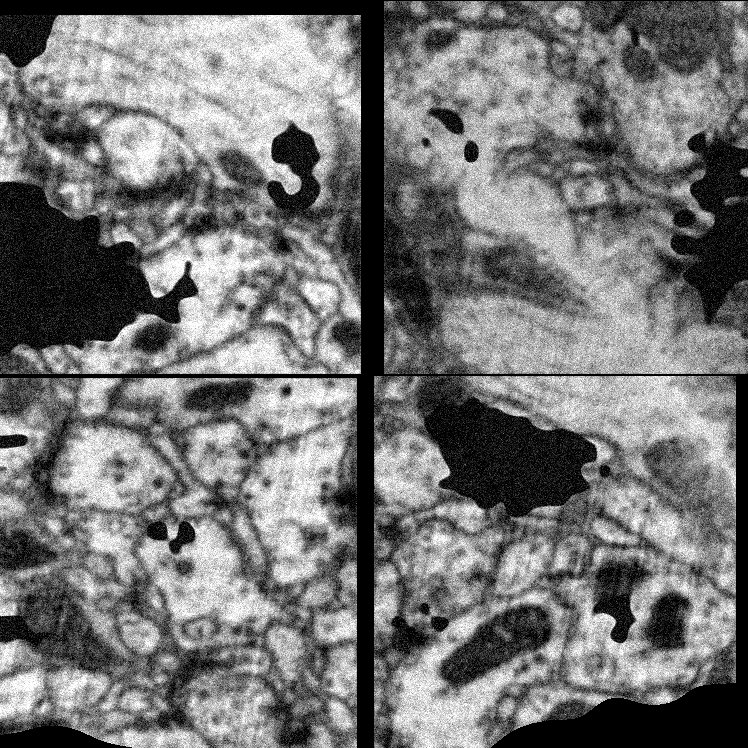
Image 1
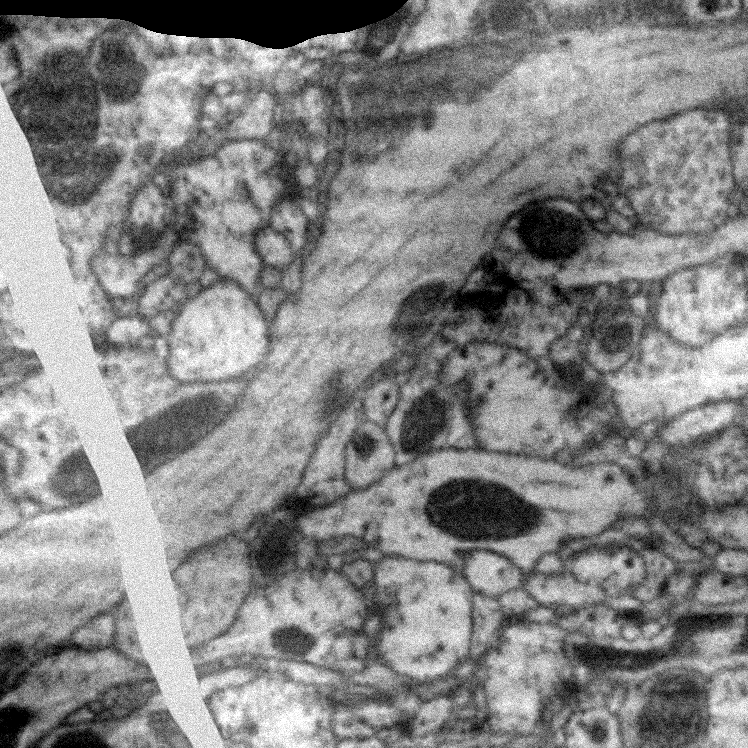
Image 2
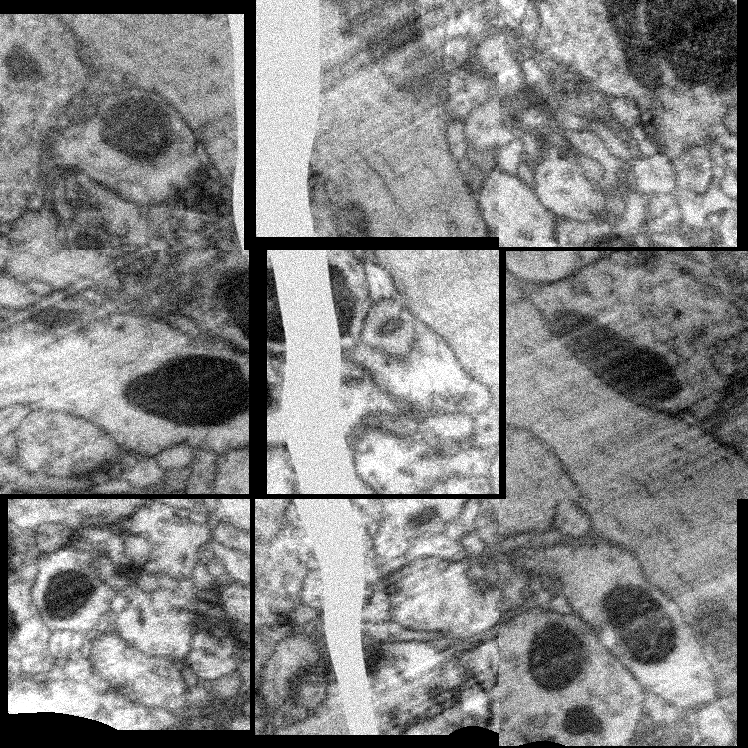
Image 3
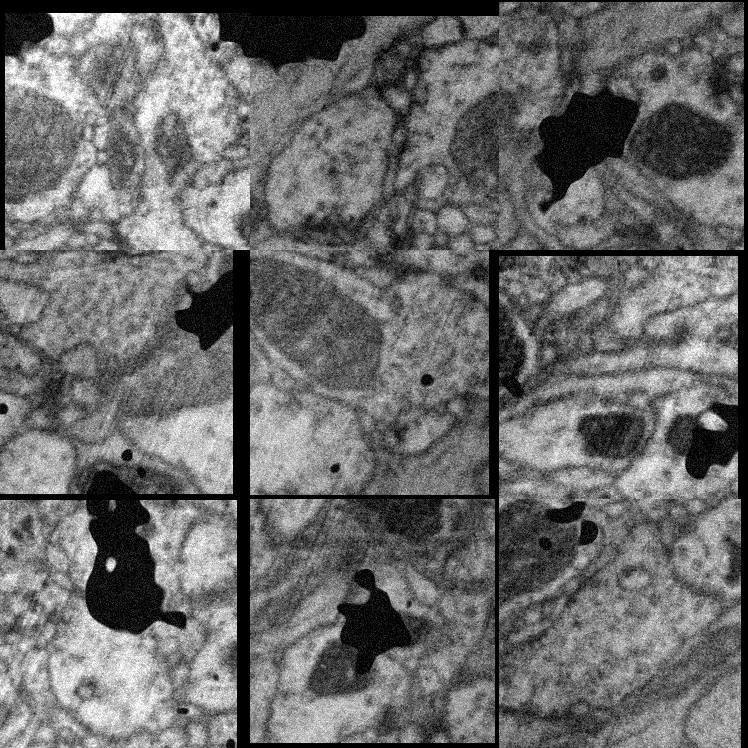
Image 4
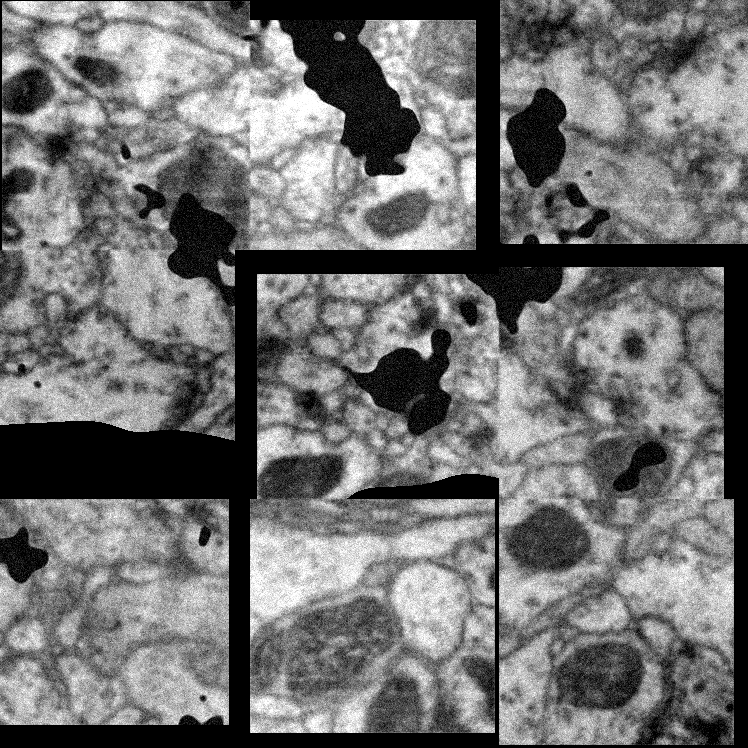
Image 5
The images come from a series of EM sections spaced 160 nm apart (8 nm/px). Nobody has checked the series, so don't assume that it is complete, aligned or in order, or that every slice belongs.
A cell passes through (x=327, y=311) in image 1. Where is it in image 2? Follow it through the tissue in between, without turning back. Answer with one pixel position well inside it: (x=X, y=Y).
(x=380, y=401)

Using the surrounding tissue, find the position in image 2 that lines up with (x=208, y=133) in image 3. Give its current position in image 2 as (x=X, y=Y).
(x=480, y=227)

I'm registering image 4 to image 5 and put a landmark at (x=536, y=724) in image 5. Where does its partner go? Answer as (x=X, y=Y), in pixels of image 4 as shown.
(x=188, y=569)

